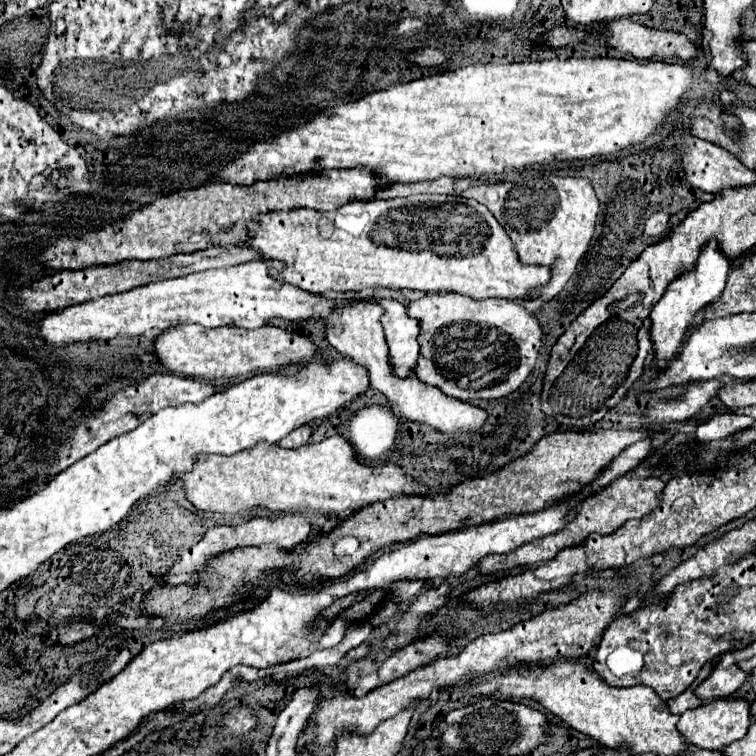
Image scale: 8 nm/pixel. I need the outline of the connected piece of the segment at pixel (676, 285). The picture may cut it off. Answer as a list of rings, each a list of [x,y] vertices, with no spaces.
[[[713,238],[701,248],[701,254],[699,254],[695,266],[689,272],[683,272],[675,280],[669,282],[665,294],[661,296],[659,304],[651,312],[651,320],[653,320],[651,342],[653,342],[655,354],[659,360],[671,360],[679,352],[679,348],[683,344],[683,336],[687,334],[695,312],[699,312],[703,306],[719,300],[719,296],[725,288],[727,274],[729,274],[729,260],[723,256],[717,240]]]

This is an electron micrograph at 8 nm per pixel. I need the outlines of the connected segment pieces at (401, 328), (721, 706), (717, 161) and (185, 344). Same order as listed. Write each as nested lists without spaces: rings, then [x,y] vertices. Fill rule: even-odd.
[[[381,300],[379,304],[385,308],[385,314],[381,316],[381,326],[389,348],[393,374],[407,376],[409,370],[415,368],[419,356],[417,320],[405,316],[405,306],[397,300]]]
[[[731,698],[711,700],[695,710],[687,710],[685,714],[681,714],[677,722],[677,730],[685,738],[685,742],[701,750],[721,750],[723,746],[741,740],[747,734],[747,728],[749,728],[749,704],[745,700]]]
[[[685,136],[681,140],[677,152],[683,154],[681,156],[681,166],[683,166],[683,172],[685,172],[685,180],[693,188],[717,194],[717,192],[721,192],[725,188],[739,188],[739,186],[753,184],[755,172],[745,168],[729,150],[725,150],[725,148],[713,144],[713,142],[707,142],[707,140],[695,138],[695,136]]]
[[[173,324],[163,330],[153,342],[155,360],[175,372],[185,376],[201,378],[247,378],[257,372],[277,370],[289,364],[309,362],[315,354],[315,344],[307,336],[289,334],[283,328],[259,326],[255,330],[245,330],[237,326],[205,328],[199,324]]]

